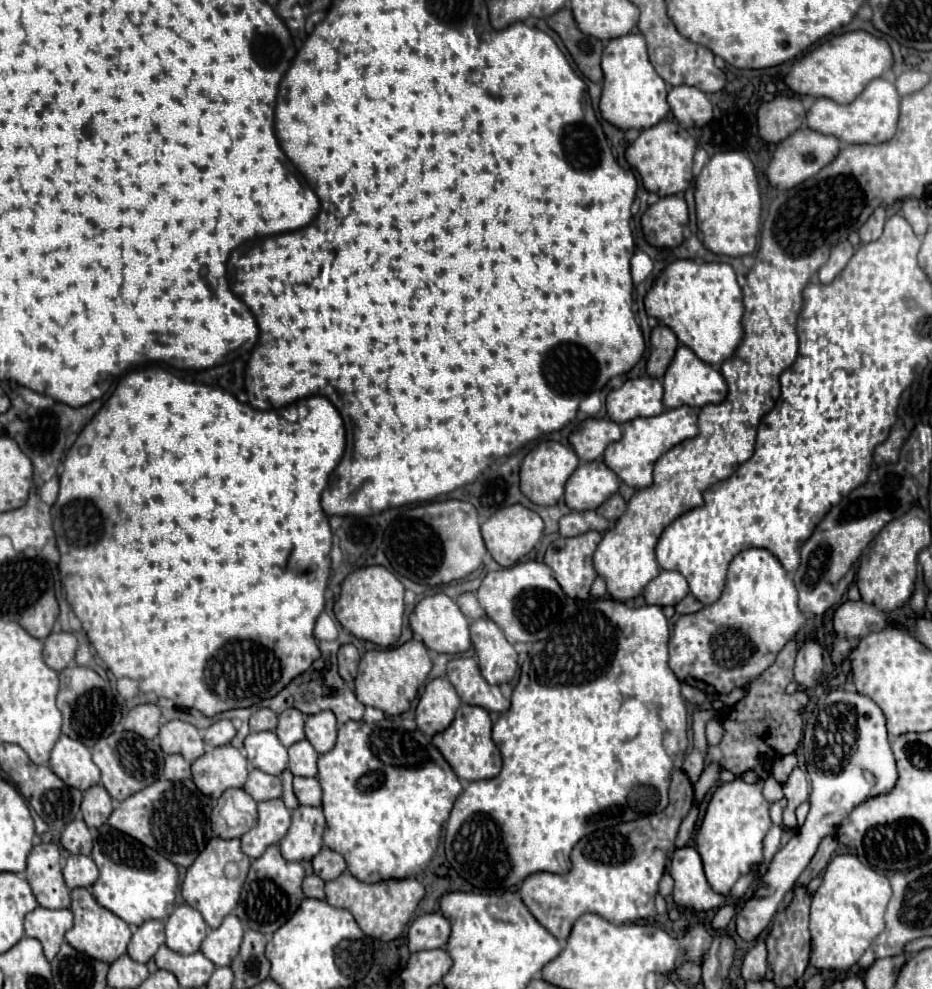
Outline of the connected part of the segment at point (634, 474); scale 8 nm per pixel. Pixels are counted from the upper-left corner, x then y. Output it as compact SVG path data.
M682 405L676 409L666 409L654 417L636 417L622 425L622 439L606 447L604 463L626 485L636 487L636 489L648 487L652 483L652 469L654 469L654 463L658 461L658 457L662 453L666 453L668 449L672 449L674 445L678 445L680 441L694 437L698 433L696 419L698 419L696 411L688 405Z

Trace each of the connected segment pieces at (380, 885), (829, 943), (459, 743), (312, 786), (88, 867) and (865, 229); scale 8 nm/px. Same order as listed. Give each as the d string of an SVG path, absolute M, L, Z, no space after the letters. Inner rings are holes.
M344 871L338 879L328 881L324 891L326 891L326 901L332 907L348 909L354 915L360 929L364 933L368 933L368 937L374 937L380 941L392 941L392 939L400 937L404 927L408 925L416 905L424 897L424 887L414 877L386 879L386 881L378 881L378 883L362 883L348 871Z
M856 854L836 855L824 873L824 881L814 893L810 909L812 955L810 965L816 969L850 969L870 943L884 931L884 913L892 889L886 875L876 873Z
M462 705L458 709L452 725L446 731L436 733L432 743L440 749L440 753L444 755L444 759L448 761L448 765L460 779L464 779L464 781L492 779L500 773L502 759L500 759L500 751L492 743L490 731L492 731L492 719L486 709L474 707L474 705Z
M294 777L294 793L300 801L300 805L312 805L320 807L322 801L322 791L316 779L310 777Z
M70 855L64 865L64 881L68 889L76 887L92 887L98 879L98 867L92 857L86 855Z
M878 207L872 217L868 217L868 221L860 227L860 239L862 243L870 243L870 241L876 241L880 239L882 235L882 229L884 229L884 223L886 223L886 211L884 207Z

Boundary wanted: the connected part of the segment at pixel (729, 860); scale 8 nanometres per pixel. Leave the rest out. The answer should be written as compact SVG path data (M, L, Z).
M734 779L732 783L722 783L714 791L696 833L696 851L702 857L706 879L716 893L730 893L730 887L740 875L748 873L752 865L762 859L762 839L772 827L768 807L770 803L764 799L760 783L748 785L742 779Z

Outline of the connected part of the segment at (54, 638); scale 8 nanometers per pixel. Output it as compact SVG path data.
M68 631L50 633L44 641L44 663L56 671L62 671L76 653L76 637Z

